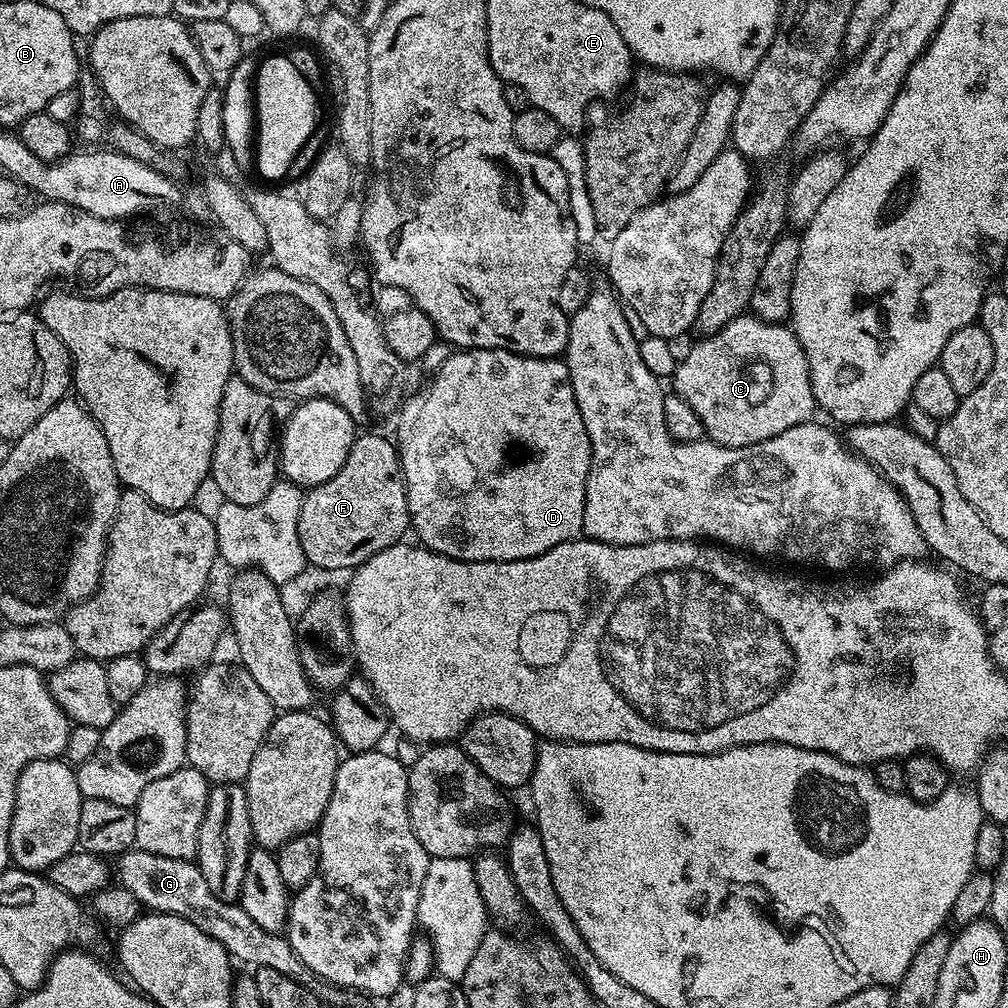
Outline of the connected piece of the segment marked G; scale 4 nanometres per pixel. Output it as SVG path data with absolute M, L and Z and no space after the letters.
M129 850L120 853L115 861L114 876L115 879L116 876L120 879L117 880L119 887L124 888L130 894L134 894L134 898L138 898L138 902L145 909L154 912L165 912L178 918L186 918L186 922L194 922L194 926L198 926L198 930L202 930L206 934L210 934L210 938L222 942L222 946L228 951L233 961L240 963L241 960L244 964L252 964L253 969L269 968L270 970L278 970L278 974L286 974L290 978L301 982L309 979L308 967L300 961L298 954L294 954L287 935L262 930L262 926L258 926L258 922L254 922L254 918L250 918L250 914L246 914L246 910L242 910L239 903L231 900L219 900L210 890L210 886L206 886L206 878L202 878L202 870L199 864L192 860L162 858L149 852Z

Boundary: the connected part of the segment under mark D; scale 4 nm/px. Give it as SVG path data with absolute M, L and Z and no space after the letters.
M469 348L453 351L442 366L431 373L432 381L420 393L409 395L401 404L396 424L394 443L400 454L400 469L404 471L404 489L408 495L408 518L415 539L431 552L449 556L452 560L474 562L510 562L525 560L546 554L562 542L577 539L584 531L584 499L586 478L592 461L590 438L586 434L586 422L578 410L574 398L574 386L570 382L567 363L560 358L547 356L520 356L504 348Z

